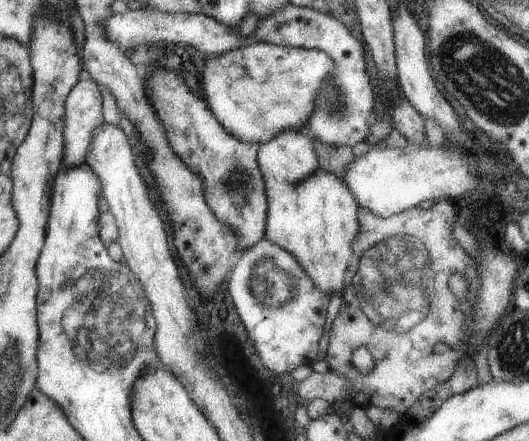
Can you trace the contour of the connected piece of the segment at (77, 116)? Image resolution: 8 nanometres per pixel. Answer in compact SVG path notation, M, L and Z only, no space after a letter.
M92 78L78 80L65 100L65 164L67 167L85 163L94 131L104 123L100 112L100 92Z

